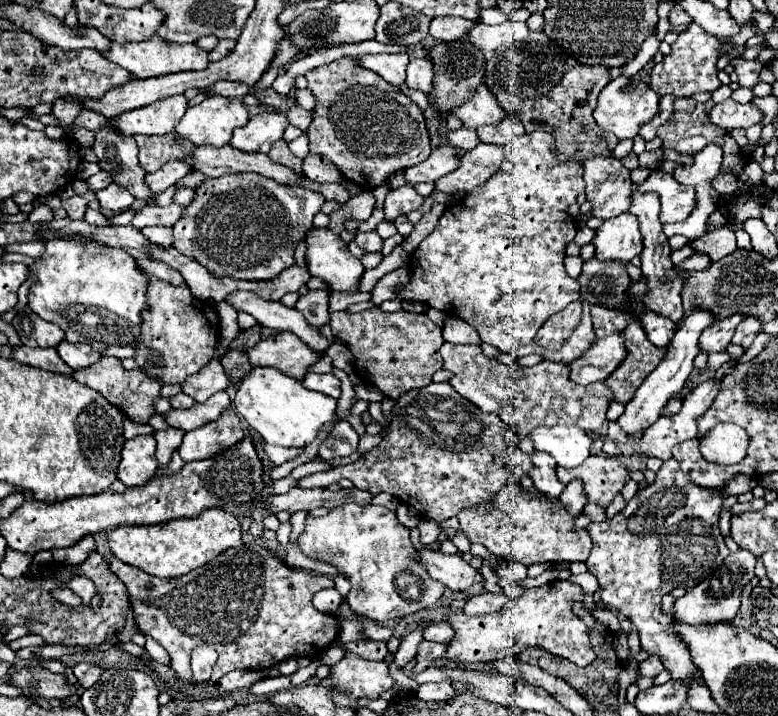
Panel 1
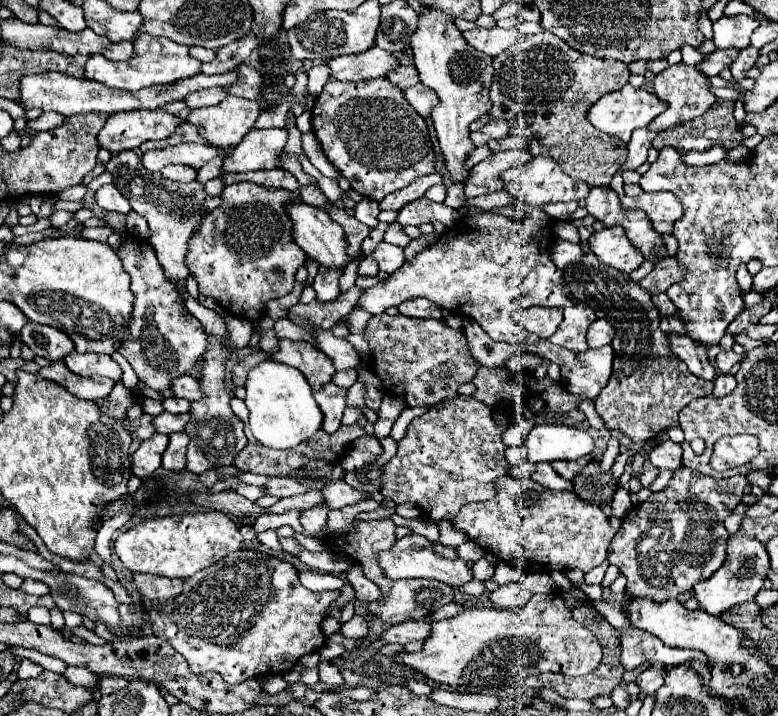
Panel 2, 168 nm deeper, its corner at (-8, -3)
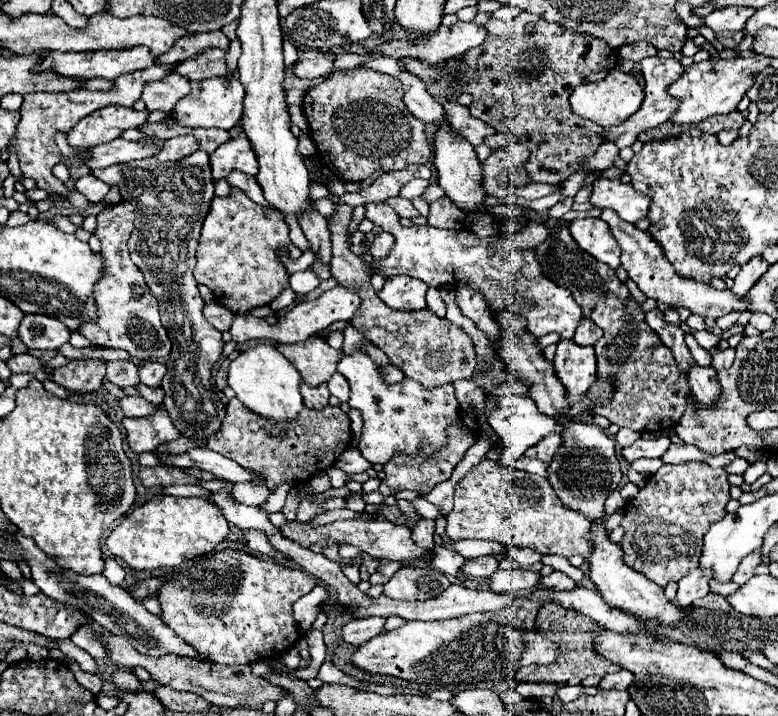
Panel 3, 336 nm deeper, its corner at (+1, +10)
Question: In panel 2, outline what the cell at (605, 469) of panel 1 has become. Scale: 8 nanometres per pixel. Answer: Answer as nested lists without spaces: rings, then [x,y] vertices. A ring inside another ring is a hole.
[[[587,455],[587,457],[579,457],[579,459],[575,459],[575,461],[555,461],[555,463],[551,463],[553,465],[553,469],[561,475],[561,477],[565,477],[565,479],[573,479],[575,475],[577,475],[577,471],[583,467],[583,465],[587,465],[591,461],[591,455]]]

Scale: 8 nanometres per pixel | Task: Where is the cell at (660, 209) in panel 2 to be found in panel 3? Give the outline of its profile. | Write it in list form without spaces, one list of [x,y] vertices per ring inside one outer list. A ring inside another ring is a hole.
[[[598,180],[594,186],[590,204],[596,208],[612,208],[616,210],[622,220],[626,222],[638,222],[646,218],[648,206],[650,206],[650,196],[636,192],[632,184],[624,184],[620,180]]]

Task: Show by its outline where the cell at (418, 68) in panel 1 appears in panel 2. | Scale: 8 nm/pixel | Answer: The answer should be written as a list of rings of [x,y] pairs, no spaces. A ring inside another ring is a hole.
[[[417,83],[413,87],[403,89],[403,95],[407,103],[421,115],[421,117],[431,117],[431,109],[439,103],[437,93],[433,89],[427,89],[423,83]]]

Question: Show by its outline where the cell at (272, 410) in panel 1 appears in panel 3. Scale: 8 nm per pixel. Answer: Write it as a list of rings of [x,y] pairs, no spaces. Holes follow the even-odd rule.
[[[258,344],[242,352],[236,360],[232,360],[228,372],[228,386],[236,392],[236,398],[248,410],[272,422],[292,422],[300,416],[304,410],[304,400],[298,390],[300,380],[302,376],[296,366],[270,344]]]

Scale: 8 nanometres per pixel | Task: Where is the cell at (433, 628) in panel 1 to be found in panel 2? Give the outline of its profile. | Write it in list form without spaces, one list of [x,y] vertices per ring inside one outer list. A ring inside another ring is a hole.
[[[425,619],[419,621],[405,621],[399,625],[391,625],[387,631],[381,633],[381,639],[385,643],[401,643],[407,645],[409,641],[423,641],[431,631],[431,623]]]

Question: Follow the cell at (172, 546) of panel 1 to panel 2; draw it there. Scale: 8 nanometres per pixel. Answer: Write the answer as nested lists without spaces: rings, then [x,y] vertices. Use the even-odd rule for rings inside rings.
[[[193,511],[185,515],[151,517],[129,531],[123,531],[115,541],[115,553],[131,573],[151,573],[163,577],[191,577],[207,569],[219,559],[243,547],[237,521],[221,511]]]

